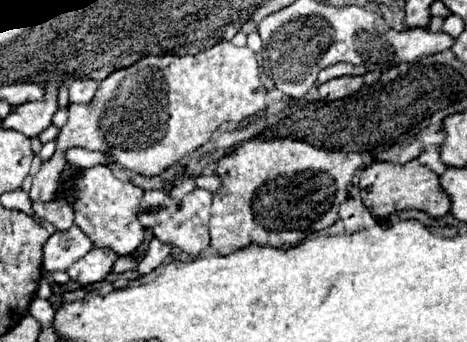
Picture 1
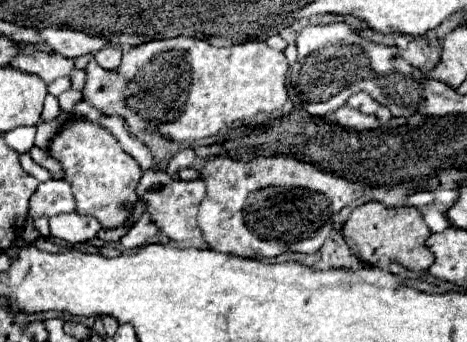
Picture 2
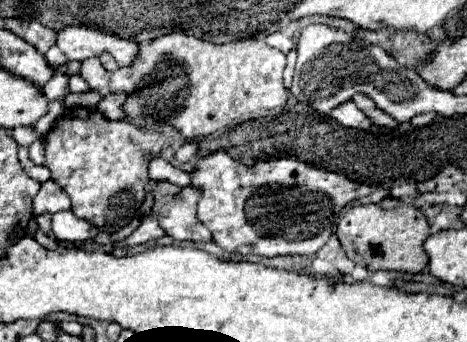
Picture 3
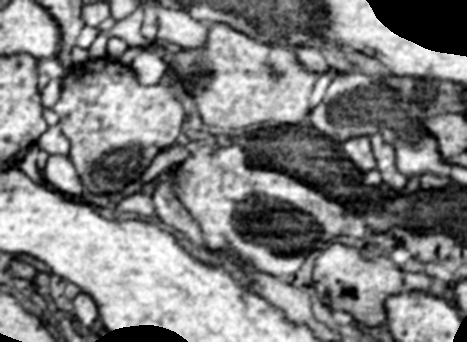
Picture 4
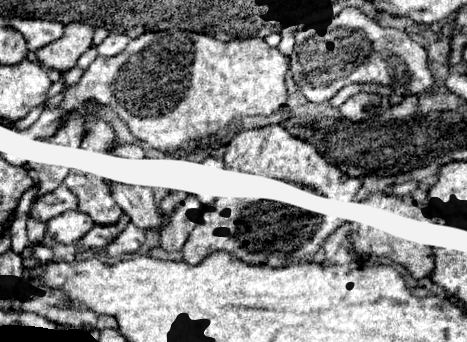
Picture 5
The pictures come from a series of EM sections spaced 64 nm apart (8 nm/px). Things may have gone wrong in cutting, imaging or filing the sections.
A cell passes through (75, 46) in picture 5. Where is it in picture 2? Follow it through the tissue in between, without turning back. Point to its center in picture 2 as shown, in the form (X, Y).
(49, 67)

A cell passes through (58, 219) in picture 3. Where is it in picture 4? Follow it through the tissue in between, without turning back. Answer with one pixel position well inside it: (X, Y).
(60, 173)

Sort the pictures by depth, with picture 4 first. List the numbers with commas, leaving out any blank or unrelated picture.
4, 3, 2, 1, 5

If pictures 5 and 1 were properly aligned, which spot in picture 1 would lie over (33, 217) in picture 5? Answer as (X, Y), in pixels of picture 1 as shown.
(52, 267)

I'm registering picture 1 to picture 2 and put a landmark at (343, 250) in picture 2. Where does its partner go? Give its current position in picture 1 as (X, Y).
(360, 218)

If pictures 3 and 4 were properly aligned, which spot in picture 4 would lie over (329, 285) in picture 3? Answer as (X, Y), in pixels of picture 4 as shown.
(289, 309)

